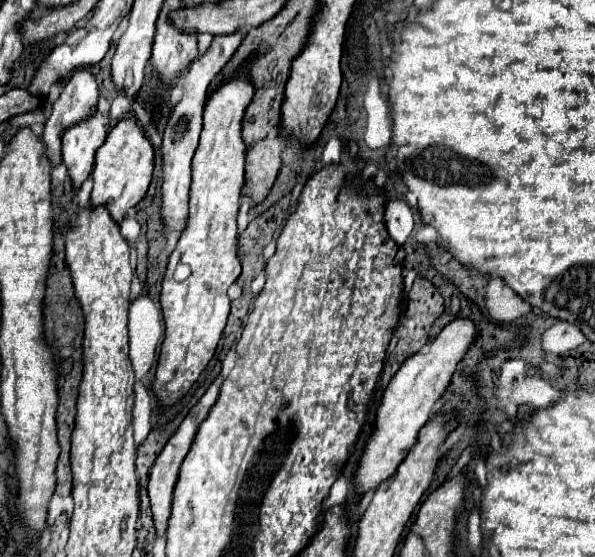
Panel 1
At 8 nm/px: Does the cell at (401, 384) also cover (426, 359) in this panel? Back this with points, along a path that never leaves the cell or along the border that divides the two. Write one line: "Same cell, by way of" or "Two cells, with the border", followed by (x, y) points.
Same cell, by way of (411, 375)

